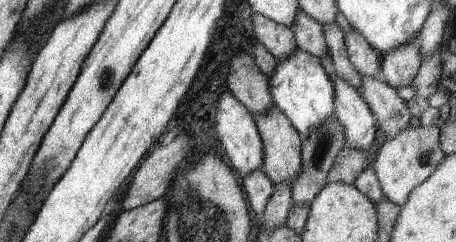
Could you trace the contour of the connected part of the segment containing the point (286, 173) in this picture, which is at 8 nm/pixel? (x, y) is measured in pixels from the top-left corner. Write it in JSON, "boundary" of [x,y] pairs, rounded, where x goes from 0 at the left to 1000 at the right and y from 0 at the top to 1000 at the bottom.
{"boundary":[[[599,438],[588,450],[588,463],[575,471],[561,467],[555,492],[577,603],[579,669],[572,707],[599,752],[601,769],[627,752],[638,764],[660,698],[662,570],[610,442]]]}

